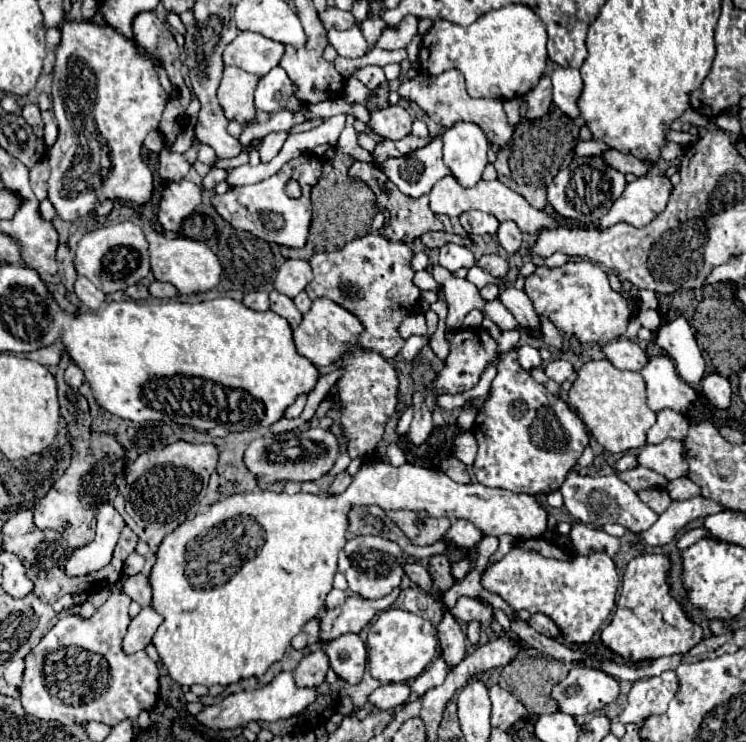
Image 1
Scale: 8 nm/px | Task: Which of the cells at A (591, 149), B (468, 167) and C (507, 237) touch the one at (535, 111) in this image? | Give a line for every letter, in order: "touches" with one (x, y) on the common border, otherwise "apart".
A: apart
B: apart
C: apart

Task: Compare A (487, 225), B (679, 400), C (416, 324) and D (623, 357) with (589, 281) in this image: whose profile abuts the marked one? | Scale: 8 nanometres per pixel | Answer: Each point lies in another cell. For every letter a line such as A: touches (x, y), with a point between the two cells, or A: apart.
A: apart
B: apart
C: apart
D: touches (612, 339)

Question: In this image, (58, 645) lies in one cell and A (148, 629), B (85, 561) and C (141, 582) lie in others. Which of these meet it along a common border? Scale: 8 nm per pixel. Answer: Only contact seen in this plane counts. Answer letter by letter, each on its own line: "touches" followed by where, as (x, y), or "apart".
A: touches (122, 642)
B: apart
C: touches (128, 596)

